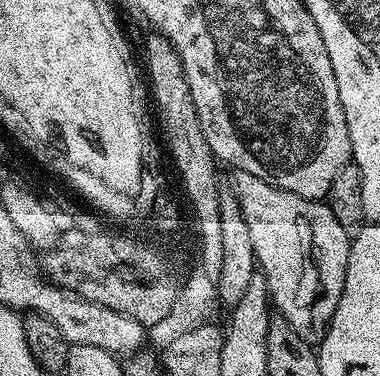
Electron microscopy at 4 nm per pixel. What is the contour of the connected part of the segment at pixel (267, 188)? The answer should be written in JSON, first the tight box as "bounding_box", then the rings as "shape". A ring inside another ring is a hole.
{"bounding_box":[234,170,350,344],"shape":[[[236,170],[236,187],[234,193],[240,210],[246,220],[246,228],[250,228],[250,244],[256,253],[256,260],[268,282],[270,302],[278,309],[279,317],[286,321],[302,336],[302,340],[313,344],[324,341],[324,333],[332,324],[332,317],[338,308],[338,300],[342,296],[342,288],[346,280],[348,267],[348,247],[350,235],[334,220],[334,212],[327,201],[314,198],[303,198],[294,192],[279,190],[258,176],[250,176],[250,172]]]}

